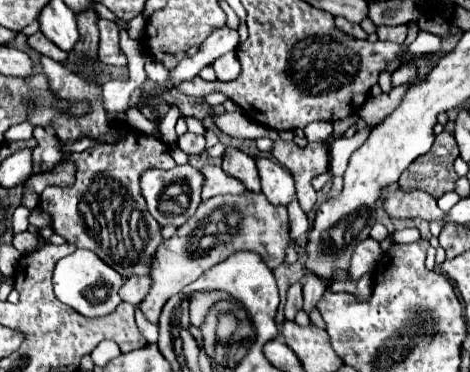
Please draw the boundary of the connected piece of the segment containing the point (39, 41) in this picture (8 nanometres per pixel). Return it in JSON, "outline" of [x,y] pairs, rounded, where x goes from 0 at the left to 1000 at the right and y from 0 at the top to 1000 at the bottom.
{"outline":[[[83,83],[62,99],[62,121],[66,121],[66,132],[74,132],[79,142],[100,148],[100,153],[126,164],[126,169],[134,169],[134,164],[143,159],[143,142],[138,142],[134,132],[117,126],[117,116],[109,116],[109,110],[104,110],[91,89],[83,89]]]}

